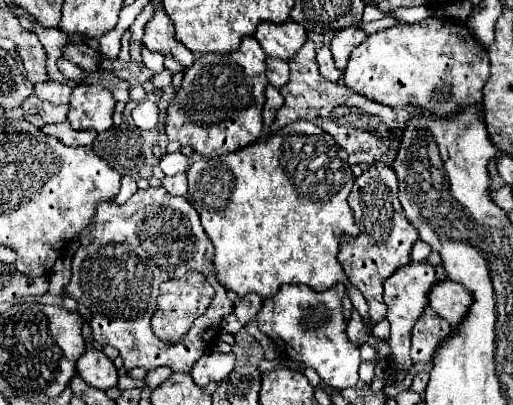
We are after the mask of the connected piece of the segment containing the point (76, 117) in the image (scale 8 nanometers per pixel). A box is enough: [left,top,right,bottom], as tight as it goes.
[68,85,116,131]

